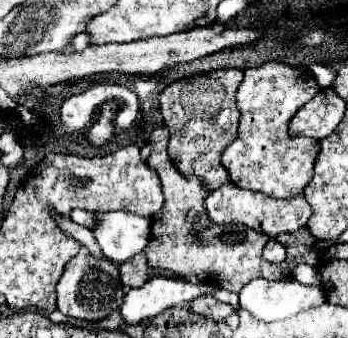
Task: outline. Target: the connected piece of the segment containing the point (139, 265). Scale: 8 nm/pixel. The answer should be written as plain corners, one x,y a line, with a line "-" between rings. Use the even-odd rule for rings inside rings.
140,253
132,257
130,261
120,265
120,279
128,287
142,287
148,281
148,265
146,265
146,255

